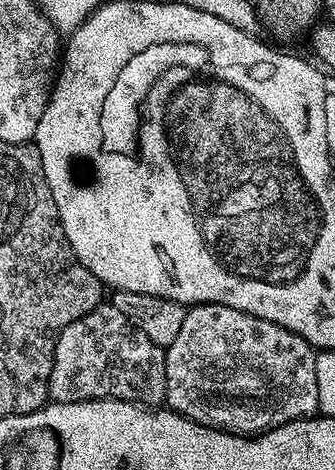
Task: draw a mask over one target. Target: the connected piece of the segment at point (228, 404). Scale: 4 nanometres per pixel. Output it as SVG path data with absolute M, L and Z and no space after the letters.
M200 303L187 310L180 337L176 337L165 352L165 406L203 423L205 427L217 427L231 433L261 433L288 421L309 419L319 414L315 348L304 341L304 337L272 321L252 317L228 305Z

